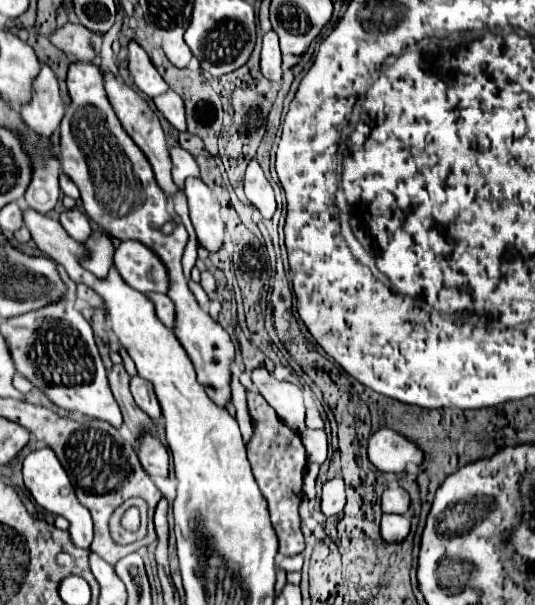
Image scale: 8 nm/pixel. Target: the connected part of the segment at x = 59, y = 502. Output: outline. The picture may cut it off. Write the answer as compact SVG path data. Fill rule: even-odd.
M44 447L44 449L38 449L38 451L32 451L26 459L24 459L24 485L26 489L32 493L34 501L44 507L46 511L54 513L54 515L62 515L70 521L70 539L72 543L78 547L78 549L84 549L92 543L92 537L94 537L94 523L92 523L92 517L88 513L88 509L76 499L76 493L74 493L74 487L64 471L64 467L60 465L60 461L56 459L56 455L50 451L50 447Z

